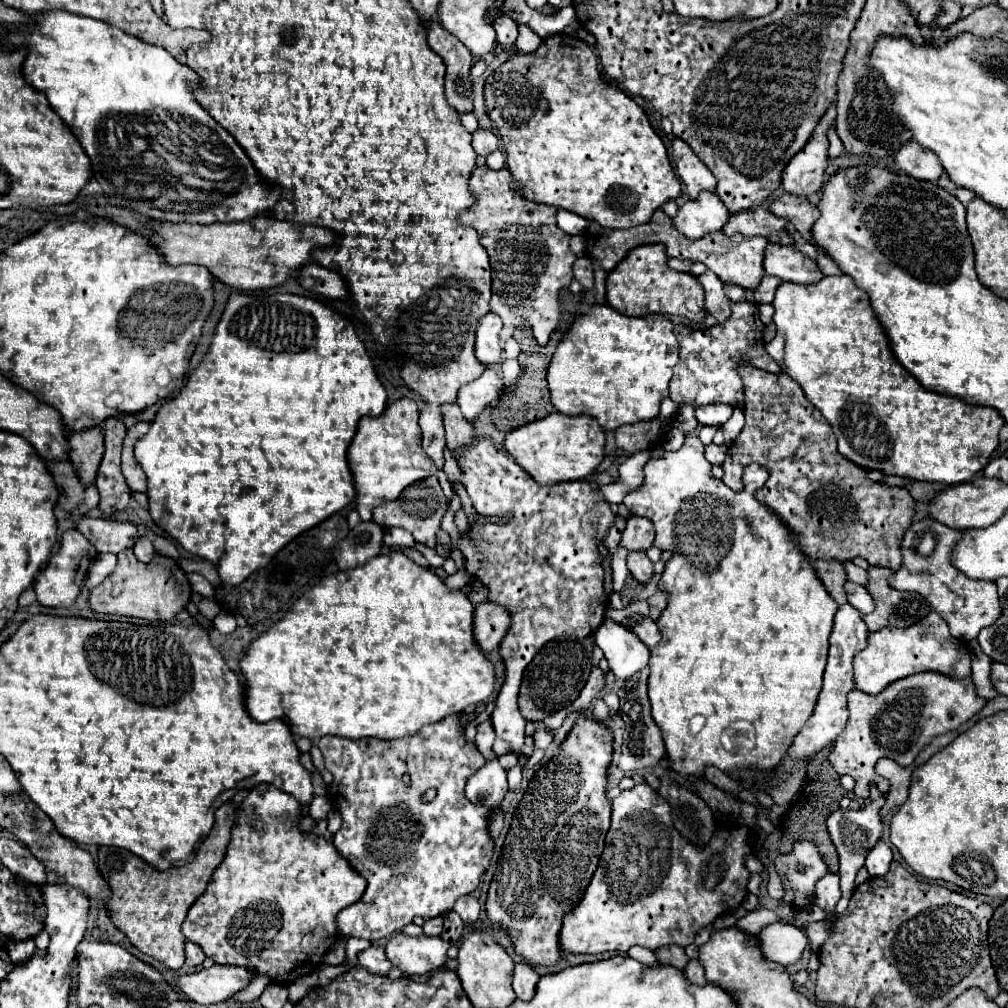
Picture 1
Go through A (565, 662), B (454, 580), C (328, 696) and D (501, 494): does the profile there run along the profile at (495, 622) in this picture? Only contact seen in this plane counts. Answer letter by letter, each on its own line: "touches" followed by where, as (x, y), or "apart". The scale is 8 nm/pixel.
A: apart
B: apart
C: touches (473, 633)
D: touches (509, 617)

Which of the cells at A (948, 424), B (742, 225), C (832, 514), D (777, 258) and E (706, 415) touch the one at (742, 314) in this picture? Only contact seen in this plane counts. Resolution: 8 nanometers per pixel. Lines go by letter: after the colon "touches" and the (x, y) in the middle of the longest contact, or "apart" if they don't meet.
A: touches (773, 358)
B: apart
C: touches (741, 382)
D: apart
E: touches (715, 403)

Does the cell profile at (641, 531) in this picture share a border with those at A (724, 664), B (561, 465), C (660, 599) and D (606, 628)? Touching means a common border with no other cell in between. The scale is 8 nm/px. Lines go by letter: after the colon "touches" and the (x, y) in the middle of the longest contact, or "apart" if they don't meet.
A: touches (650, 521)
B: apart
C: apart
D: apart

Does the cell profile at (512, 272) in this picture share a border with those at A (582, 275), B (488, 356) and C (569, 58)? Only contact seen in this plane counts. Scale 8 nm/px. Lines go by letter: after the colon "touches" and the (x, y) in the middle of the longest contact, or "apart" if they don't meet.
A: touches (571, 268)
B: touches (496, 314)
C: touches (524, 194)

